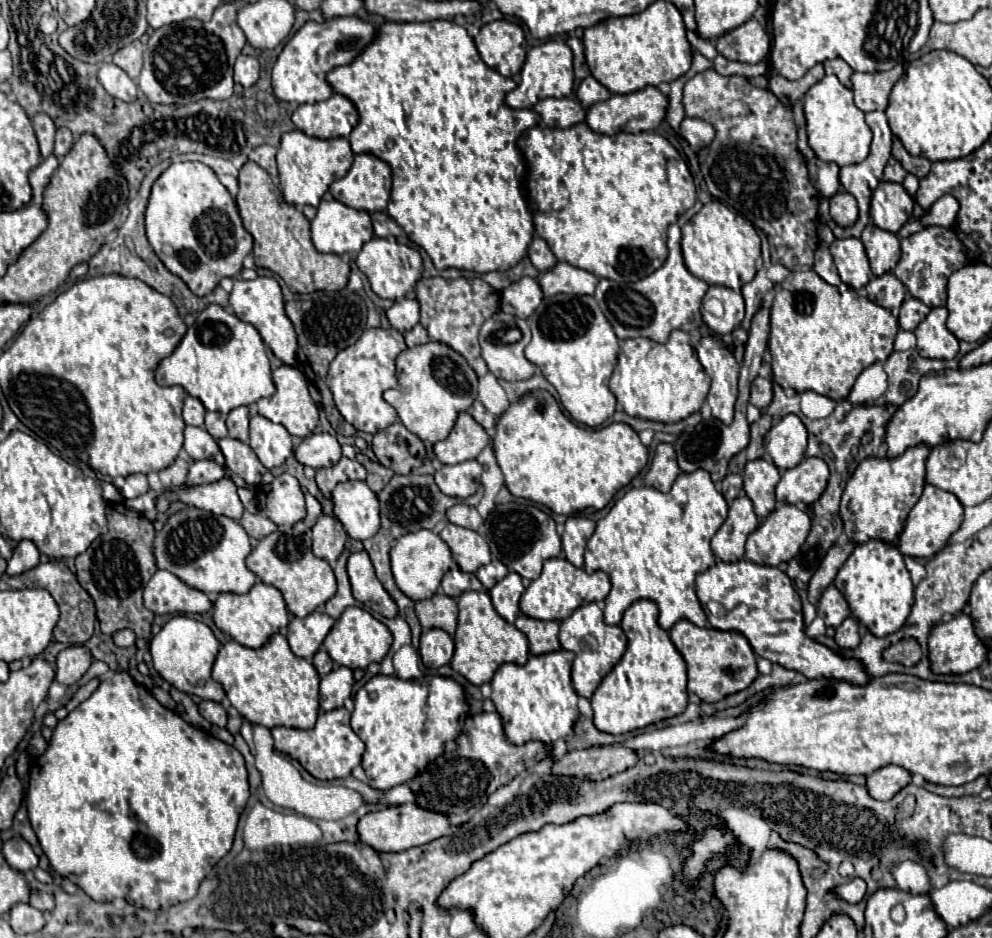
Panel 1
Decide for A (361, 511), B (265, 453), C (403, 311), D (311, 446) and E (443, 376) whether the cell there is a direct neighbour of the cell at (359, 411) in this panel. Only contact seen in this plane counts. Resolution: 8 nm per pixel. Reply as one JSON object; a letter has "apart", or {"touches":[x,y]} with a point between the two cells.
{"A":"apart","B":"apart","C":{"touches":[398,330]},"D":"apart","E":{"touches":[394,387]}}

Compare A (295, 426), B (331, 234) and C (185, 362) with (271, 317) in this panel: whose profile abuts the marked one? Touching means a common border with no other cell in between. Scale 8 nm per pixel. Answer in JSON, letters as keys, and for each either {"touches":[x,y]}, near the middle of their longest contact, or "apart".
{"A":{"touches":[287,364]},"B":"apart","C":{"touches":[253,326]}}

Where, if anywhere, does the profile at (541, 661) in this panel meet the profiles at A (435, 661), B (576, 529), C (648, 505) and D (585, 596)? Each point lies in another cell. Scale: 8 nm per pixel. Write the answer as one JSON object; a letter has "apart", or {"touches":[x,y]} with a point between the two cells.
{"A":"apart","B":"apart","C":"apart","D":"apart"}

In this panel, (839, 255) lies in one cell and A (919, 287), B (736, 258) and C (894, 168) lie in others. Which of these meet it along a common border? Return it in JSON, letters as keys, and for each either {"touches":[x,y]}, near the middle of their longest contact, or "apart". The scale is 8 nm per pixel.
{"A":"apart","B":"apart","C":"apart"}

